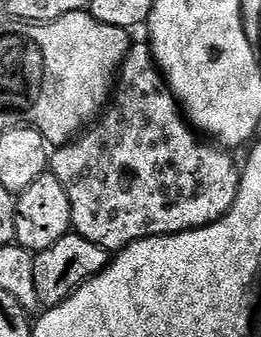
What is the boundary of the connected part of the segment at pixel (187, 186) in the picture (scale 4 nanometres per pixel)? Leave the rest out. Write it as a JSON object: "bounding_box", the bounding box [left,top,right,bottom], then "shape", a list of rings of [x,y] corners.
{"bounding_box":[48,43,242,254],"shape":[[[134,43],[121,64],[115,91],[103,115],[76,140],[62,144],[50,155],[48,171],[59,178],[71,202],[72,231],[95,242],[110,254],[143,238],[190,232],[213,224],[231,210],[239,194],[242,169],[226,149],[206,142],[191,127],[178,99],[157,67],[148,43]]]}

